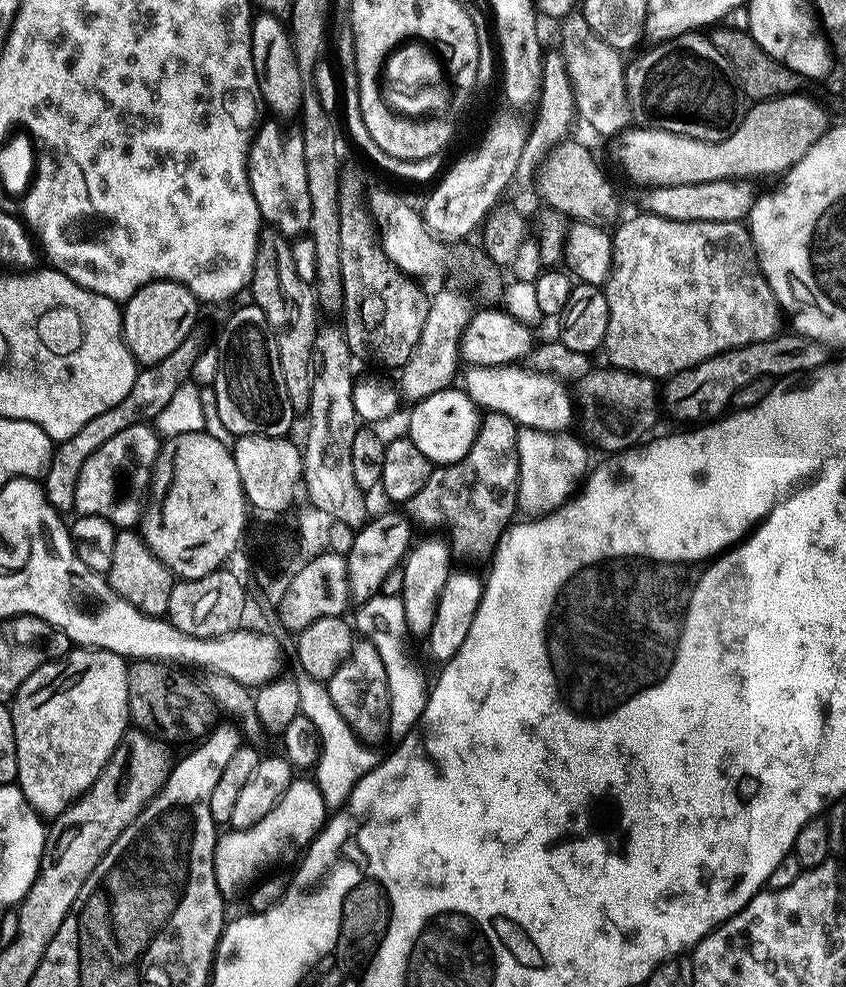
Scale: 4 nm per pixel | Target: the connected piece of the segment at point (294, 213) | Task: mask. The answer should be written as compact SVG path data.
M276 124L255 129L247 150L248 181L261 217L289 238L303 236L312 224L311 196L307 189L306 162L301 139L291 140Z

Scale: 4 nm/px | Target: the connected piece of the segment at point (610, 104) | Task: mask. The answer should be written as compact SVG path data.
M583 14L565 16L559 25L560 38L564 42L562 51L576 91L576 110L579 119L585 120L596 132L609 138L615 137L629 127L630 105L626 90L625 57L614 46L610 46L586 22Z

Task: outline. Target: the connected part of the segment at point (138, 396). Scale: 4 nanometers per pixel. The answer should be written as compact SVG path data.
M196 334L188 336L186 342L182 342L182 346L174 350L174 354L162 358L162 362L141 367L136 373L134 386L130 386L130 394L126 394L126 398L122 398L118 406L110 406L110 410L102 410L102 414L90 418L90 422L86 422L86 426L82 426L78 434L59 441L55 445L52 461L42 476L42 487L48 503L58 513L66 514L68 511L71 513L75 509L78 474L86 458L90 458L90 454L94 454L94 450L98 450L102 442L110 442L114 434L122 434L122 430L135 424L155 421L156 417L162 414L162 410L166 410L166 402L174 398L174 390L178 390L178 386L184 384L186 379L192 376L192 367L202 351L198 336Z

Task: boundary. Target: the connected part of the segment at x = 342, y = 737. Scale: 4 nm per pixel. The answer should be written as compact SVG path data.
M297 671L294 679L298 686L300 713L314 722L320 743L317 761L314 765L314 781L327 809L336 810L345 805L348 797L351 796L353 787L367 765L366 754L358 745L360 742L357 734L338 714L337 708L330 699L327 685L302 671Z

